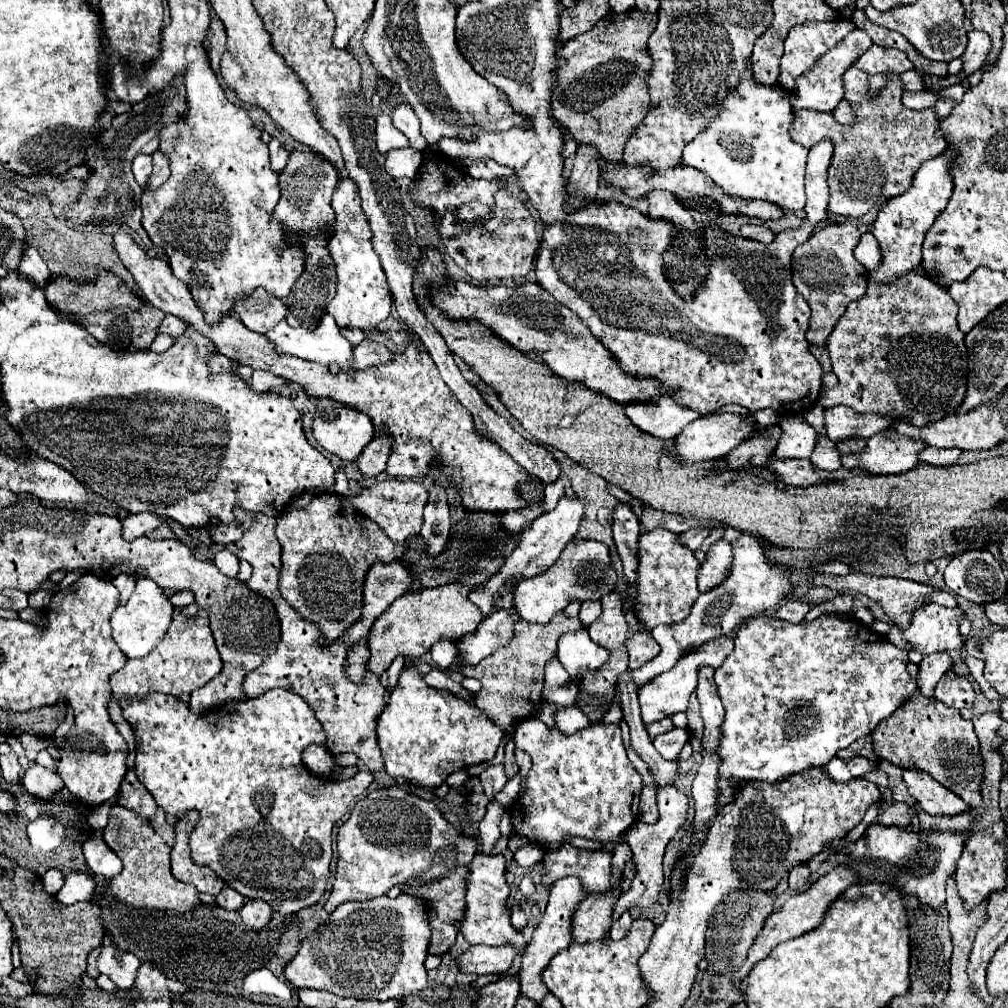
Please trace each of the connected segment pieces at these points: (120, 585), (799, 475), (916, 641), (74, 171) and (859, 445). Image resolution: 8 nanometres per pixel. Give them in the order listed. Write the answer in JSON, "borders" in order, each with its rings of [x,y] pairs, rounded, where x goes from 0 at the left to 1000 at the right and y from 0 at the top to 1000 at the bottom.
{"borders":[[[[119,570],[119,572],[111,574],[111,578],[113,578],[113,582],[119,586],[119,592],[117,592],[119,600],[125,598],[125,596],[129,594],[129,590],[131,590],[131,584],[135,582],[135,574],[129,572],[129,570]]],[[[768,455],[762,461],[762,467],[770,471],[772,477],[778,477],[780,481],[800,483],[800,481],[808,481],[815,477],[802,455],[782,455],[782,457]]],[[[927,598],[915,600],[913,604],[907,604],[901,624],[893,624],[891,620],[885,620],[883,626],[879,628],[879,634],[885,636],[889,642],[899,644],[899,646],[911,644],[915,650],[929,648],[929,646],[944,646],[944,644],[956,646],[956,636],[954,636],[952,626],[950,626],[950,612],[956,612],[952,602],[938,604],[938,602],[933,602]]],[[[77,164],[69,167],[66,171],[60,173],[59,178],[62,180],[69,179],[72,177],[83,179],[89,174],[89,168],[83,164]]],[[[845,434],[845,436],[841,436],[841,438],[829,439],[831,449],[851,449],[851,447],[855,447],[857,443],[859,443],[859,438],[857,438],[857,436],[849,436],[849,434]]]]}

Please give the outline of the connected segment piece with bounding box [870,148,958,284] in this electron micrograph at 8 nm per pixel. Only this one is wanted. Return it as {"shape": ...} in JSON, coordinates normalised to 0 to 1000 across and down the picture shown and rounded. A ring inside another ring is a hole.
{"shape":[[[939,147],[931,156],[917,161],[911,168],[911,172],[907,174],[905,186],[899,191],[883,197],[871,209],[871,215],[865,223],[865,233],[869,235],[869,239],[873,243],[876,264],[863,272],[867,279],[880,282],[913,263],[917,233],[925,225],[925,221],[933,213],[933,209],[942,199],[942,193],[944,193],[944,188],[946,188],[946,184],[944,184],[944,164],[946,164],[948,156],[950,156],[950,152]]]}

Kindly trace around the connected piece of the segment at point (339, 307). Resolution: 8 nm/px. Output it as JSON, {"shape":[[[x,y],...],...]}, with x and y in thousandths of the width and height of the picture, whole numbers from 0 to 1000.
{"shape":[[[339,178],[337,184],[333,186],[331,197],[335,197],[337,211],[333,211],[333,219],[331,219],[333,229],[325,237],[325,247],[333,259],[335,287],[333,287],[333,295],[325,303],[325,311],[331,313],[331,318],[337,324],[371,326],[377,318],[381,318],[387,313],[387,305],[389,305],[387,287],[381,269],[377,265],[377,259],[373,255],[373,249],[369,247],[369,229],[357,205],[357,193],[351,180]]]}

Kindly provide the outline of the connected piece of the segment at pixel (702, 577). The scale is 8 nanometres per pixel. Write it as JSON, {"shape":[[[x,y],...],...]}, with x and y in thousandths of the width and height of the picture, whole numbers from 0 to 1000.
{"shape":[[[714,535],[706,541],[700,559],[694,563],[692,568],[692,584],[700,588],[702,584],[708,584],[718,574],[718,568],[722,568],[722,561],[726,559],[726,543],[720,535]]]}

